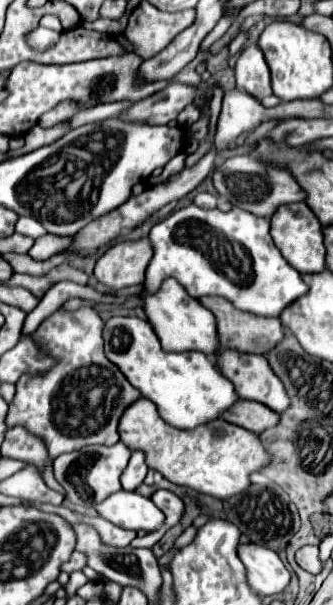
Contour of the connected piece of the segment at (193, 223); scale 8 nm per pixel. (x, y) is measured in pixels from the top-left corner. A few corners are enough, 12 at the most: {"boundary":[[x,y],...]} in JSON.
{"boundary":[[195,204],[149,232],[145,294],[175,278],[279,316],[309,292],[267,218]]}

